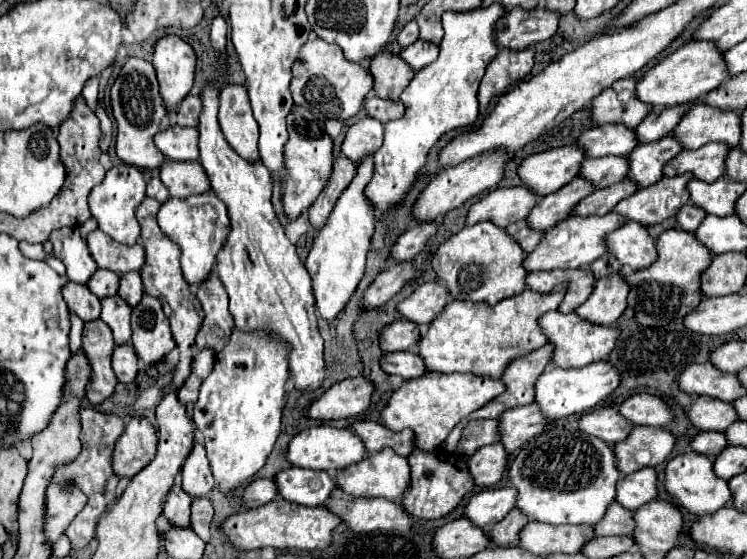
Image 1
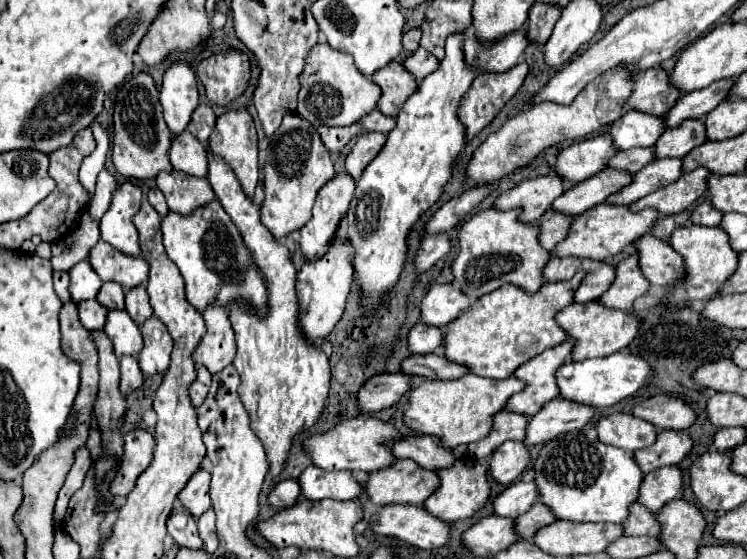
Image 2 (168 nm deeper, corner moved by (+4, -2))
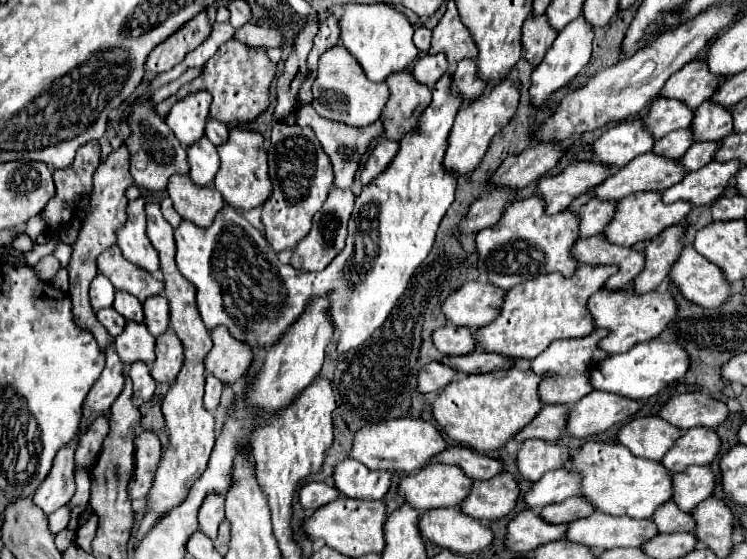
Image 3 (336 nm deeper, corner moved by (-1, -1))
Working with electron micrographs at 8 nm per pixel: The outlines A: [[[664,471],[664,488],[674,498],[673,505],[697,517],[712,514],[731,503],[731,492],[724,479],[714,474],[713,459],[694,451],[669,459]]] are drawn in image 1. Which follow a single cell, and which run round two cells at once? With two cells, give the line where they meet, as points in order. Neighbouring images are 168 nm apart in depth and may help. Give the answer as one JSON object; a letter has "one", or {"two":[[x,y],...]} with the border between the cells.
{"A":"one"}

